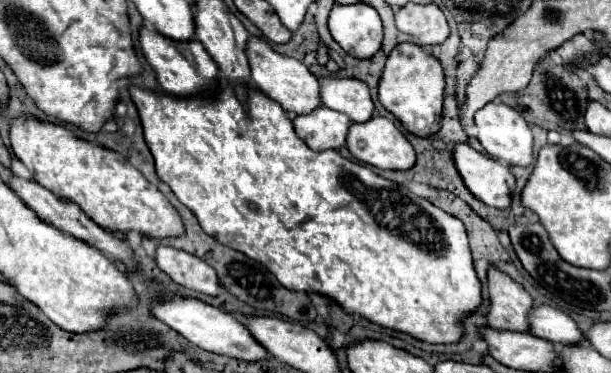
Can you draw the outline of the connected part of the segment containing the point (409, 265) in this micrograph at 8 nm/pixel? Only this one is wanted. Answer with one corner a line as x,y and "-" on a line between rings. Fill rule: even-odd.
221,85
215,101
203,97
179,99
139,87
131,87
131,97
141,117
145,141
155,157
159,179
195,213
207,235
265,265
287,289
329,297
349,315
357,313
379,327
401,331
433,345
461,341
463,319
477,313
481,305
481,281
473,269
465,227
457,217
447,215
427,199
401,191
393,181
341,157
339,151
311,151
297,137
281,105
255,89
249,93
249,117
231,85
-
411,205
421,207
427,215
429,241
425,243
413,241
413,237
421,235
417,233
421,221
415,219
415,213
405,223
413,227
413,233
399,233
399,229
387,227
391,223
383,221
383,217
377,221
373,215
375,207

